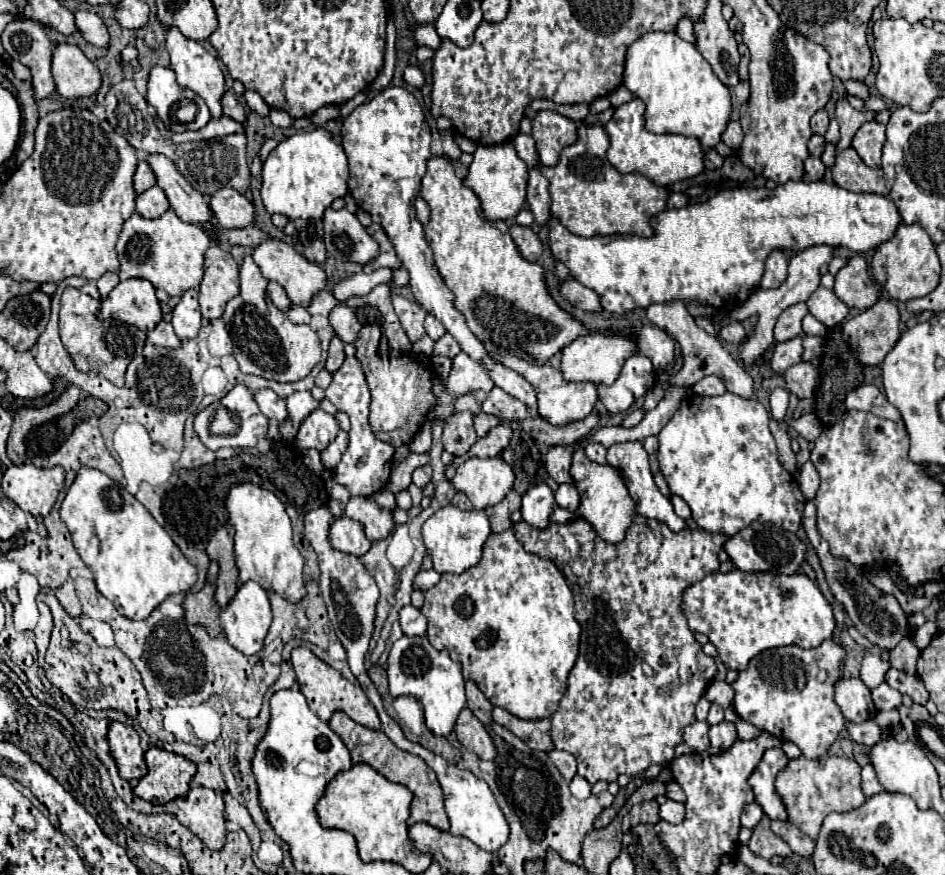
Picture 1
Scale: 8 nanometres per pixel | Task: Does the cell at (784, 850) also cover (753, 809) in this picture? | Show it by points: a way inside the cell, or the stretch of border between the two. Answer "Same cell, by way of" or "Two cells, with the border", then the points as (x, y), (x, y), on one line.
Two cells, with the border (752, 829), (759, 823), (759, 820), (763, 817), (763, 814)

